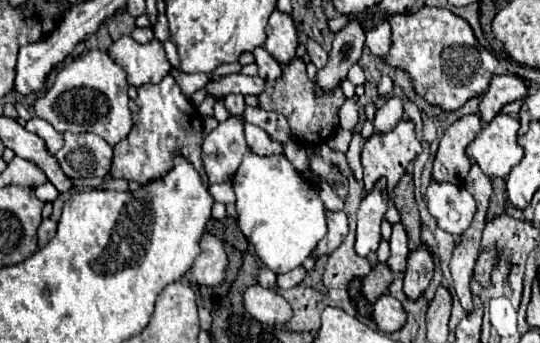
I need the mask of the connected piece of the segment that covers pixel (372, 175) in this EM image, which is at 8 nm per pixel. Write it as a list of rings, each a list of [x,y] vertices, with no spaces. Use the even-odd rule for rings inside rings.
[[[399,121],[397,127],[389,133],[373,133],[365,141],[363,153],[361,153],[361,163],[363,163],[363,171],[365,171],[365,177],[363,177],[365,189],[371,191],[379,177],[387,177],[387,189],[391,191],[397,185],[397,181],[403,177],[409,161],[413,161],[419,153],[421,153],[421,143],[415,137],[413,121]]]

